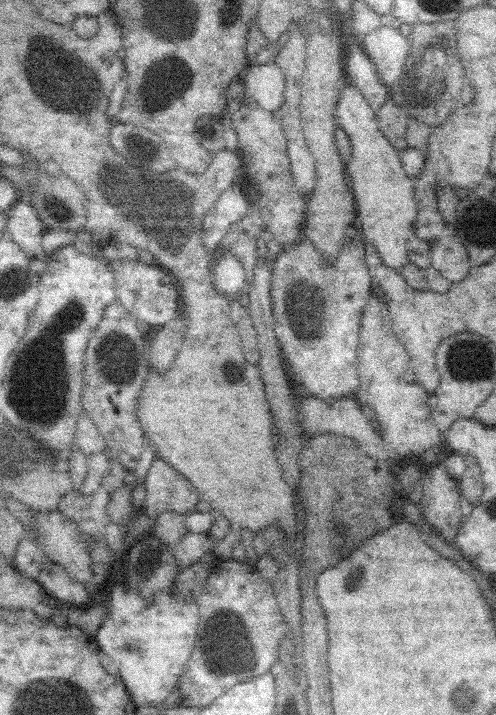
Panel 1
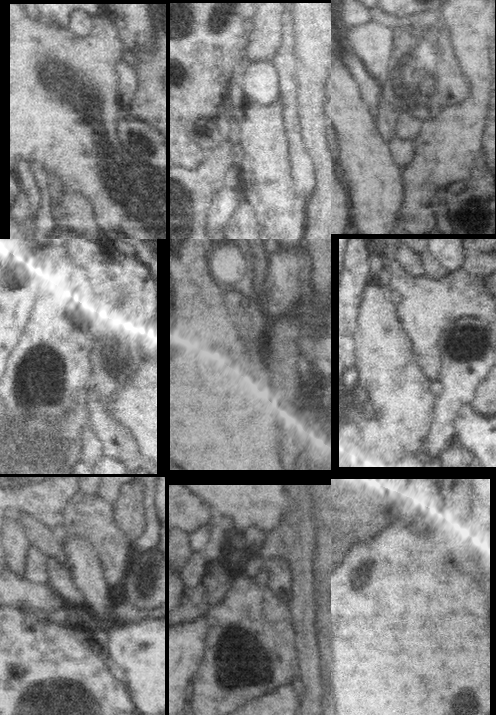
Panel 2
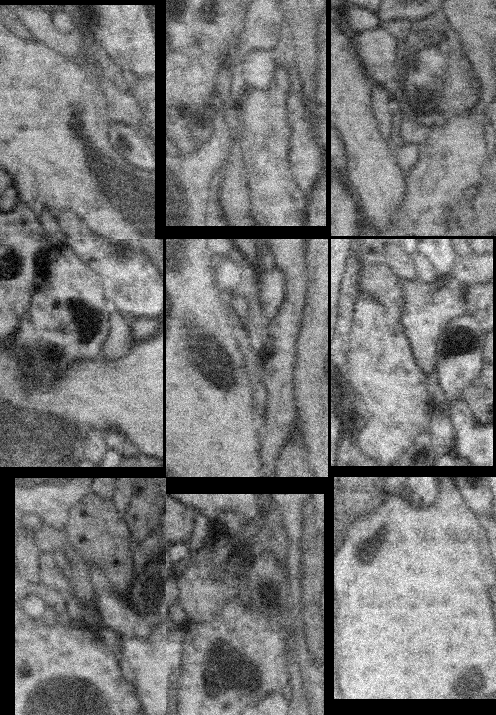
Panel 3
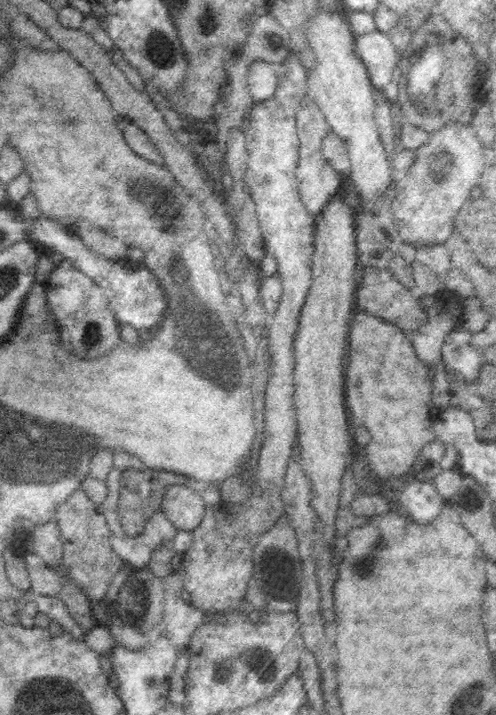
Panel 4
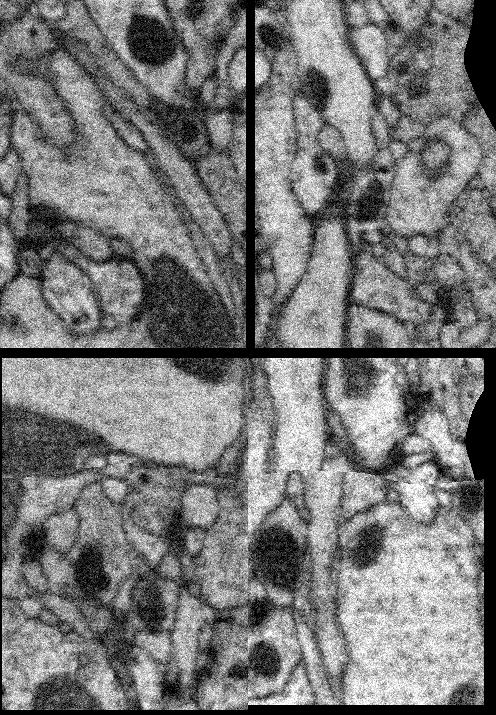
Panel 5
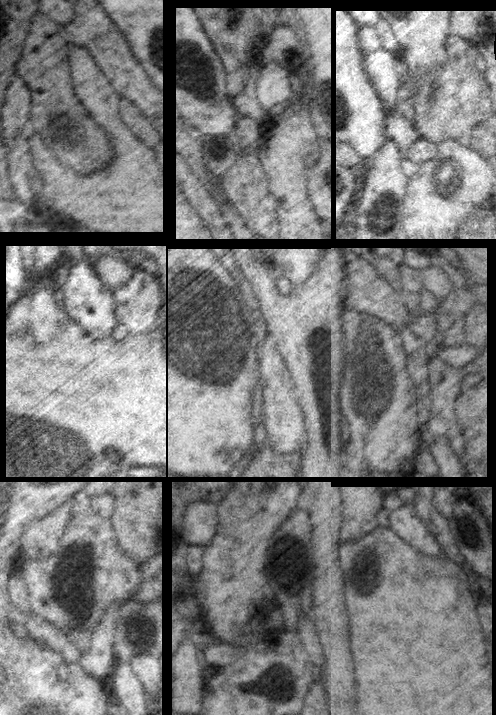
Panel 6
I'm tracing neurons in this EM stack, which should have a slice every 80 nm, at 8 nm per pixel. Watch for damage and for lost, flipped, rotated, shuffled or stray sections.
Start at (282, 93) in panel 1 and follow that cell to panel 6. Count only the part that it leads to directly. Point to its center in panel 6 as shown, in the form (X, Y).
(275, 88)

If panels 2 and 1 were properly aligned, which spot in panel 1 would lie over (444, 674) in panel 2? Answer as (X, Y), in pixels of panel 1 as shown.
(444, 669)

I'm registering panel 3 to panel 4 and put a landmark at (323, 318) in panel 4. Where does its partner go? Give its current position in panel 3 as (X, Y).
(320, 318)

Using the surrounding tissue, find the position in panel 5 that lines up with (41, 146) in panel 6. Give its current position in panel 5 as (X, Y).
(32, 143)

